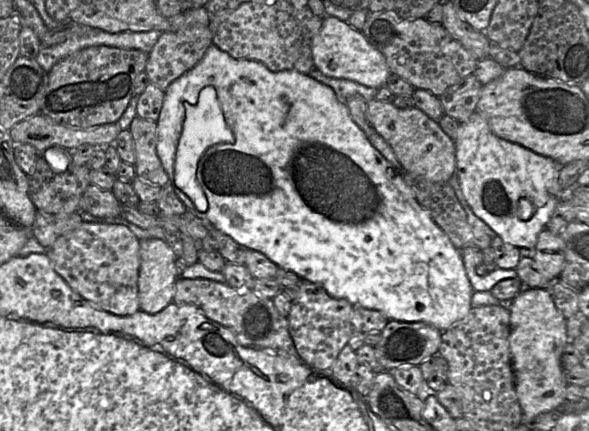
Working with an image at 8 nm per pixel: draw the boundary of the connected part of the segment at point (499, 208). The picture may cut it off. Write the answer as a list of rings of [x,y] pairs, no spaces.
[[[476,111],[459,124],[454,145],[460,189],[474,214],[505,242],[518,248],[534,248],[539,233],[563,199],[564,190],[558,180],[562,165],[498,137]]]

